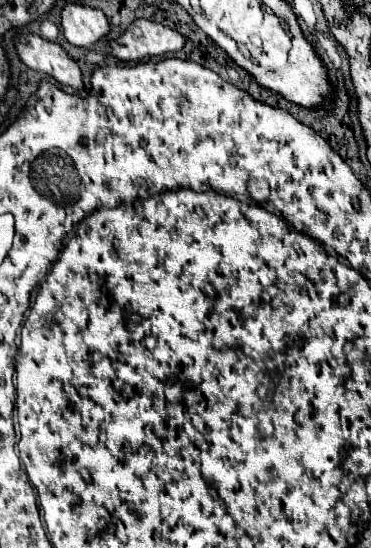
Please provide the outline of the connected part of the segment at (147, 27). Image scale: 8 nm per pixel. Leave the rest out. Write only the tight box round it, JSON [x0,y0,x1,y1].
[110,20,184,60]

